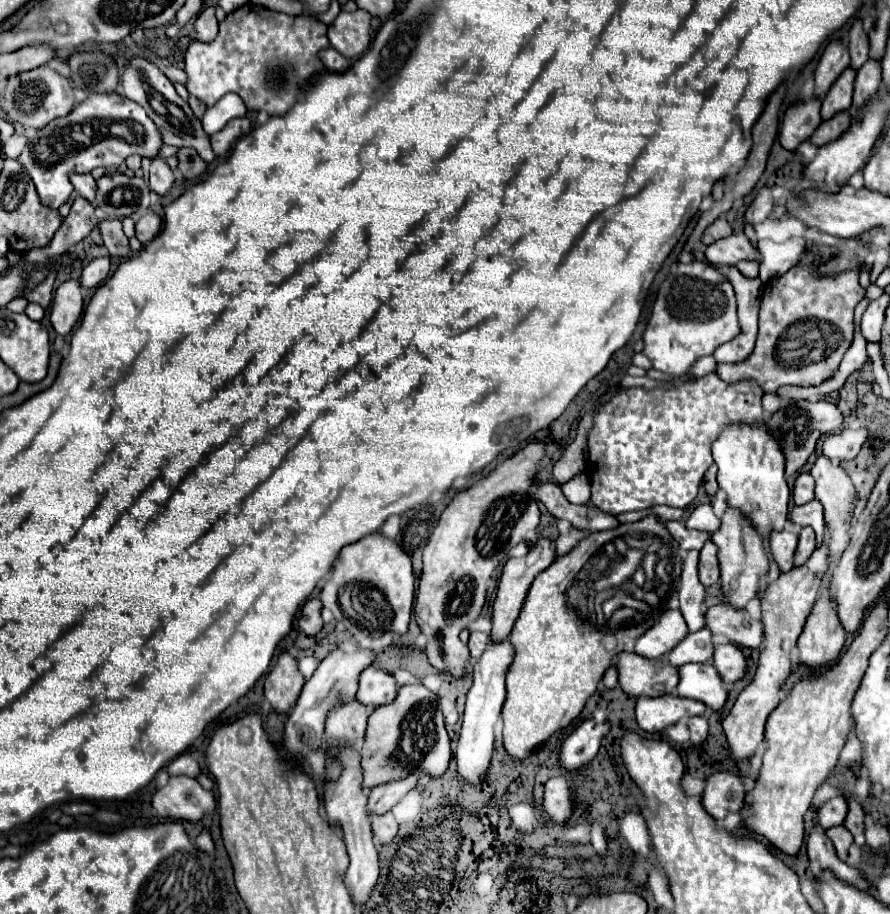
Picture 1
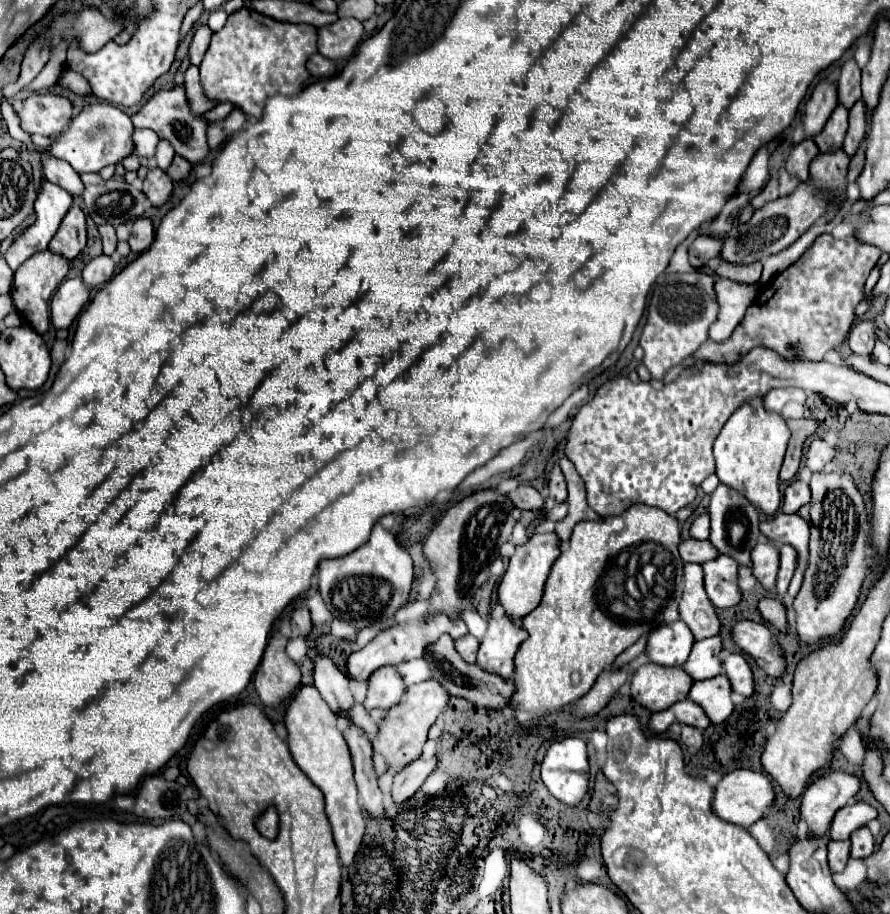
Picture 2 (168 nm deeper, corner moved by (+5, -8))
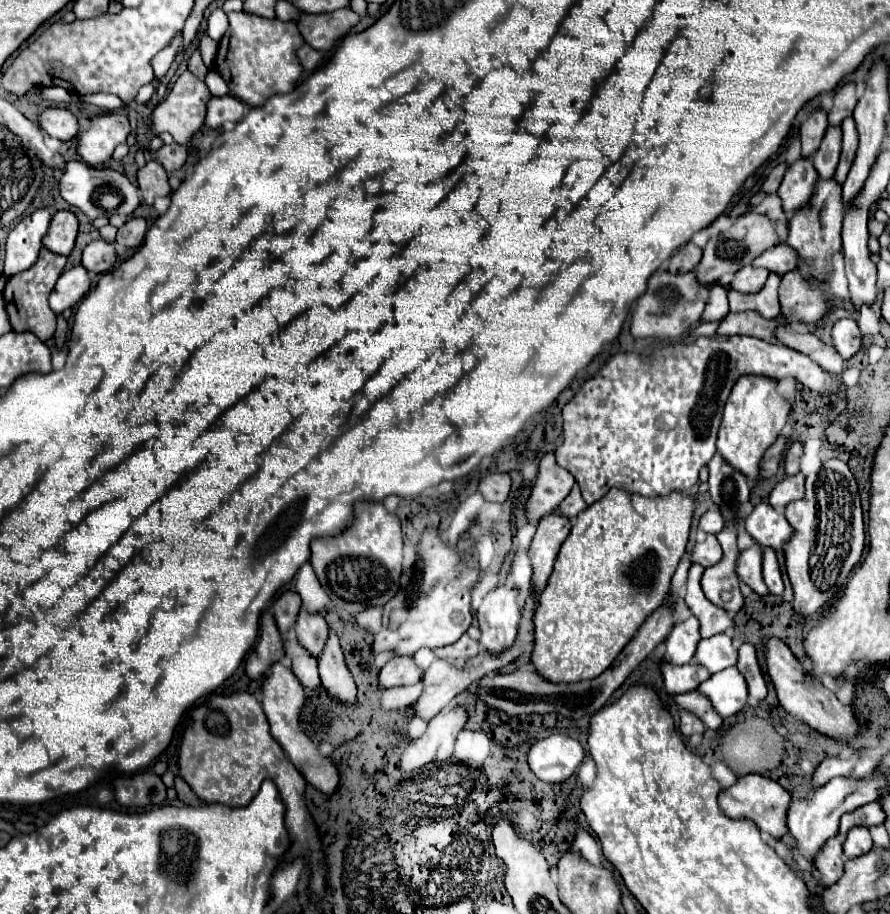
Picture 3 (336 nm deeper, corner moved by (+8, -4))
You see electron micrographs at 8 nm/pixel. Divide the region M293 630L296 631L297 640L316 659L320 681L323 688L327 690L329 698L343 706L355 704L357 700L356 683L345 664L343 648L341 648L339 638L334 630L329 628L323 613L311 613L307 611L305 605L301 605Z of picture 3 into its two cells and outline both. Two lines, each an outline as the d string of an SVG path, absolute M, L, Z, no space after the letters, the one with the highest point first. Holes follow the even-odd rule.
M301 605L293 630L296 631L297 640L310 651L315 658L320 655L328 637L327 620L323 613L311 613L305 605Z
M328 627L328 637L320 655L315 657L320 681L329 698L343 706L357 700L357 686L344 661L343 648L334 630Z

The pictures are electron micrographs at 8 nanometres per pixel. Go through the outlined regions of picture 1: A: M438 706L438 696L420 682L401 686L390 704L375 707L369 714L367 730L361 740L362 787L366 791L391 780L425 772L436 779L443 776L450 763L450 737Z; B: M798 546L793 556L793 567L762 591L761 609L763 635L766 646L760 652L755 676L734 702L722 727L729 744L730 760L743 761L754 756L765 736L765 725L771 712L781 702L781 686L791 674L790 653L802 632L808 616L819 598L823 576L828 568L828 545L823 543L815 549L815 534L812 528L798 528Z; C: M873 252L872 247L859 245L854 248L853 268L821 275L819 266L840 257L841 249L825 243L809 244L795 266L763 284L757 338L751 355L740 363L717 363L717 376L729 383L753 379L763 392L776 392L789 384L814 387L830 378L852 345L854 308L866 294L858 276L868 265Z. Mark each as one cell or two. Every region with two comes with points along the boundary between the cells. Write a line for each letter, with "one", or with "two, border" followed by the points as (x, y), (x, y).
A: one
B: two, border (814, 548), (804, 563), (793, 567)
C: one

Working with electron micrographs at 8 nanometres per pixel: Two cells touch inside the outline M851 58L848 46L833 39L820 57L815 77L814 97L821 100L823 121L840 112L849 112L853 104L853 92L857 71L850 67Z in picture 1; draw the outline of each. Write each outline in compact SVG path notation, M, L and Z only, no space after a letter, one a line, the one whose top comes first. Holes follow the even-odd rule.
M838 39L830 41L819 59L816 71L814 71L813 77L815 77L816 82L814 97L822 101L838 77L850 67L850 62L848 46L844 46Z
M848 68L830 87L828 94L821 101L821 117L823 121L840 112L849 112L853 104L853 92L857 71Z

